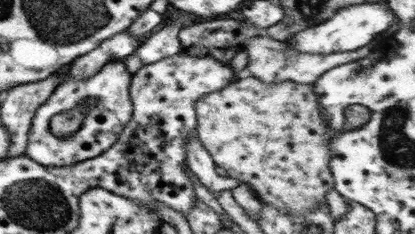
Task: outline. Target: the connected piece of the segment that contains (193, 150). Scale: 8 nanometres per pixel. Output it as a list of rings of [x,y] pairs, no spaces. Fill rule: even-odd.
[[[194,134],[185,146],[187,150],[186,165],[189,170],[199,179],[199,182],[215,195],[240,186],[240,182],[225,176],[219,176],[215,171],[216,165],[213,163],[209,152],[200,143],[197,134]]]

